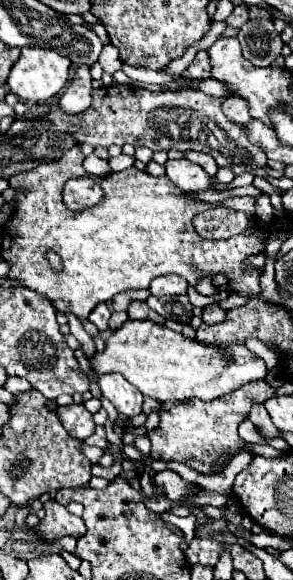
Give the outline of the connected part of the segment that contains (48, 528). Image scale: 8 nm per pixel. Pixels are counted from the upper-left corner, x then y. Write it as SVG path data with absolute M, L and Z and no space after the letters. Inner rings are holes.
M55 499L45 501L43 505L45 509L45 517L43 521L37 525L37 539L51 543L57 537L63 535L73 535L79 537L81 533L85 533L85 523L81 517L71 515L63 505L59 505Z

